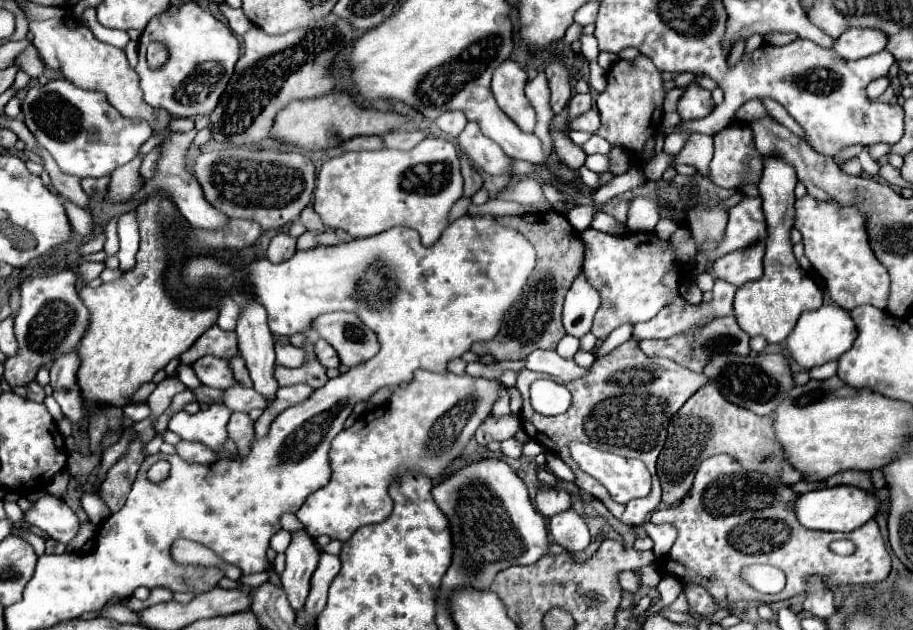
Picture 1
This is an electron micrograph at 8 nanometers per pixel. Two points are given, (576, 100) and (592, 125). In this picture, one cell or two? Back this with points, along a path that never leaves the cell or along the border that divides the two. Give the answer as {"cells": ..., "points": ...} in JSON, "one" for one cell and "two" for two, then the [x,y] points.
{"cells":"two","points":[[568,122],[574,121],[576,118],[579,118],[579,115],[586,114],[586,112],[590,111],[592,108]]}

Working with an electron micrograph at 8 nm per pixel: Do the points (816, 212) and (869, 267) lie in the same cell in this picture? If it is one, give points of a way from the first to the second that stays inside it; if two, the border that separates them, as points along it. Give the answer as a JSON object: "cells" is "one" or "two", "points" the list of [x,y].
{"cells":"one","points":[[854,257]]}

